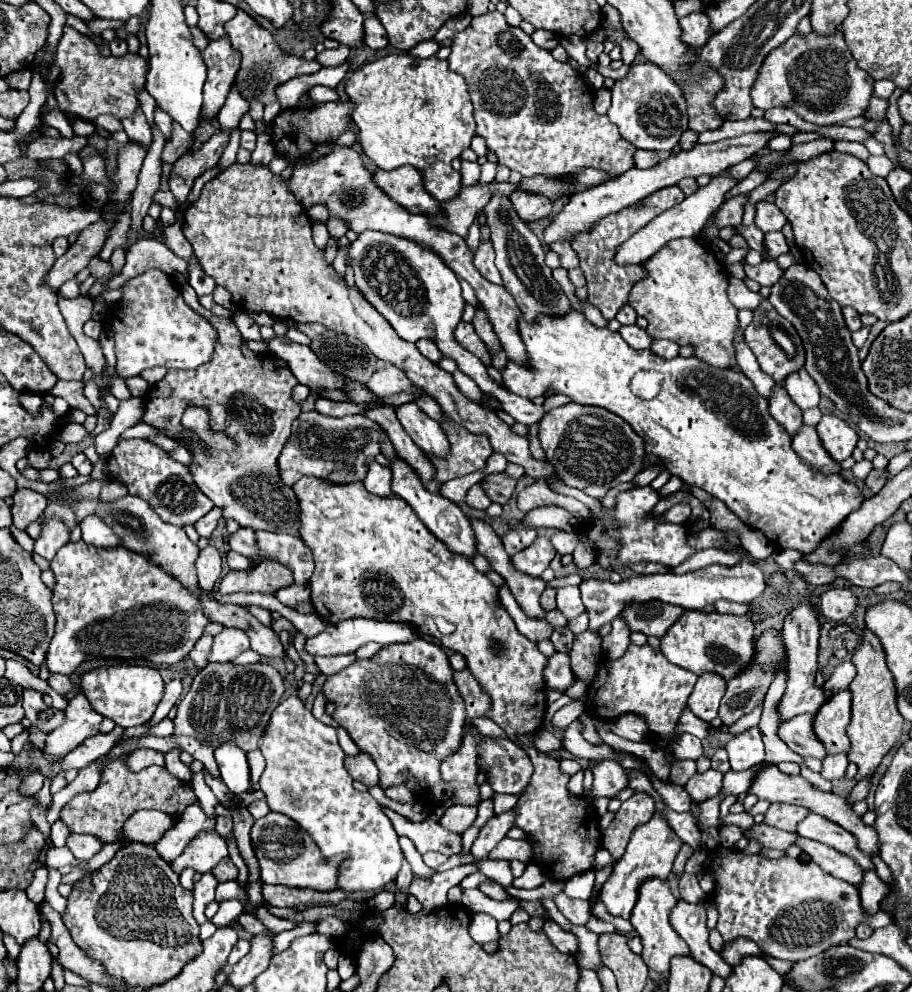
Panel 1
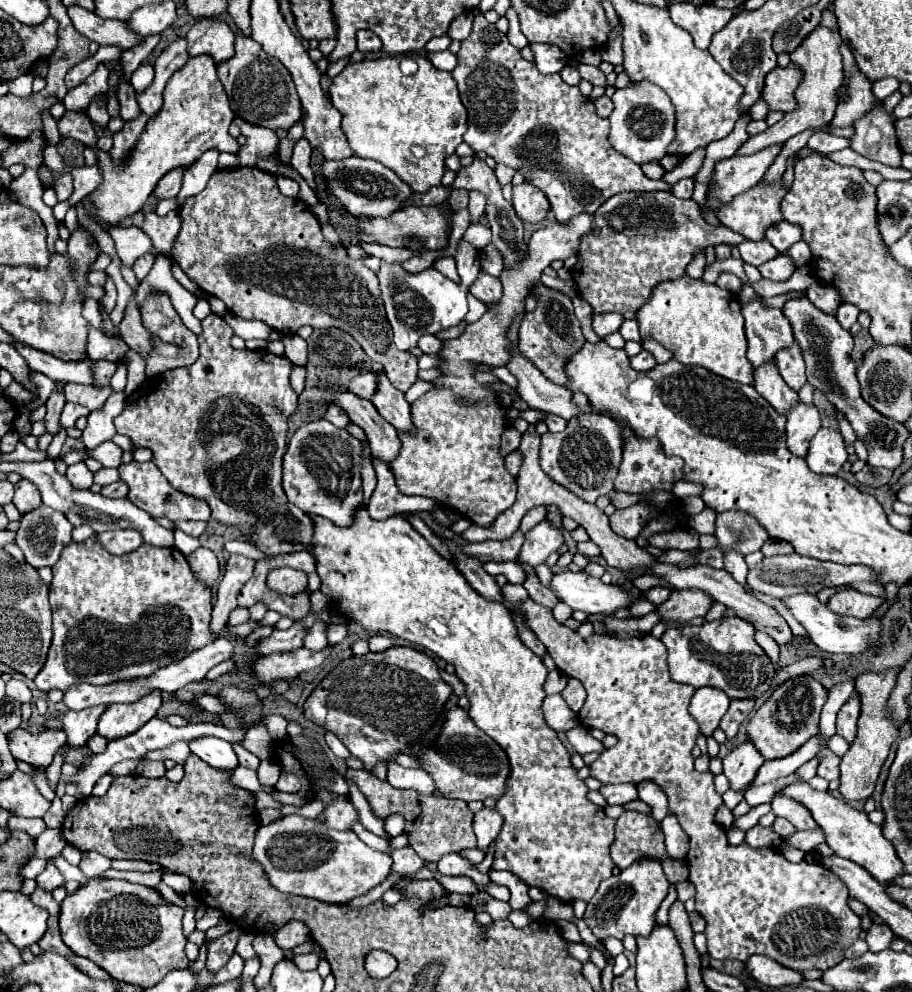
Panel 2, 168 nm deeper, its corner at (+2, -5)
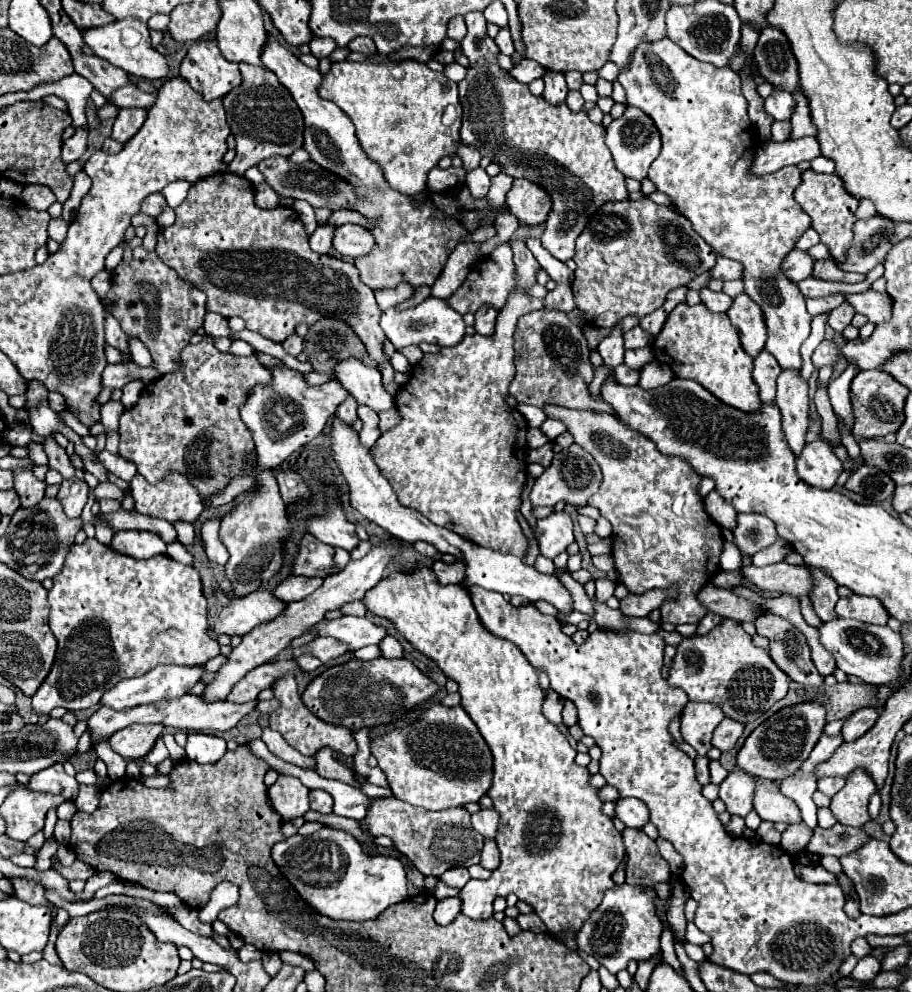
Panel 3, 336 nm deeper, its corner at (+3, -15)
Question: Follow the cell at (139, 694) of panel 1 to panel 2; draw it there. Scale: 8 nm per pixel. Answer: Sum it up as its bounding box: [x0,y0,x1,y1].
[98,691,162,741]

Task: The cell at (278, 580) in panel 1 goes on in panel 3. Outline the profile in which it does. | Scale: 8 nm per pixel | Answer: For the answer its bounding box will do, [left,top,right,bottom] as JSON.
[275,577,323,603]

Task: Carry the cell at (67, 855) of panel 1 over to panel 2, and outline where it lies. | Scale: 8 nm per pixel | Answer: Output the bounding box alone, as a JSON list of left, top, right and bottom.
[20,859,48,879]

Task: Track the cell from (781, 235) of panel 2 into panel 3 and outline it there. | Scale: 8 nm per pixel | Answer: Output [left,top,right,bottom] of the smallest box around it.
[797,229,819,249]

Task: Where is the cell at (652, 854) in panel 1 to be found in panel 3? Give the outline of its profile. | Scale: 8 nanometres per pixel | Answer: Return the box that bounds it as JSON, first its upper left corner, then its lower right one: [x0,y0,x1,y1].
[577,883,663,975]

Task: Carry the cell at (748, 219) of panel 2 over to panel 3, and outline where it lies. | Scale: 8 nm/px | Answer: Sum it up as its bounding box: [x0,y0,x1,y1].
[619,39,811,369]

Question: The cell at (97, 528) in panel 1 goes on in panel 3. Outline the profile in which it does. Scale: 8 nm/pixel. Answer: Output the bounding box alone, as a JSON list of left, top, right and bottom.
[111,531,167,559]

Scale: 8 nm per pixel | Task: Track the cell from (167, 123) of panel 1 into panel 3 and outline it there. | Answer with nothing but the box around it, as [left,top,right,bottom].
[107,83,157,109]

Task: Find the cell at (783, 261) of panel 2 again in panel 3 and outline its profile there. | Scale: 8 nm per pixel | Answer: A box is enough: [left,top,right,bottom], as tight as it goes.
[783,249,815,283]

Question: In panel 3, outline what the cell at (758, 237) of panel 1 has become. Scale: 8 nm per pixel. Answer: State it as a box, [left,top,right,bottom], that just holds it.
[571,197,713,327]

